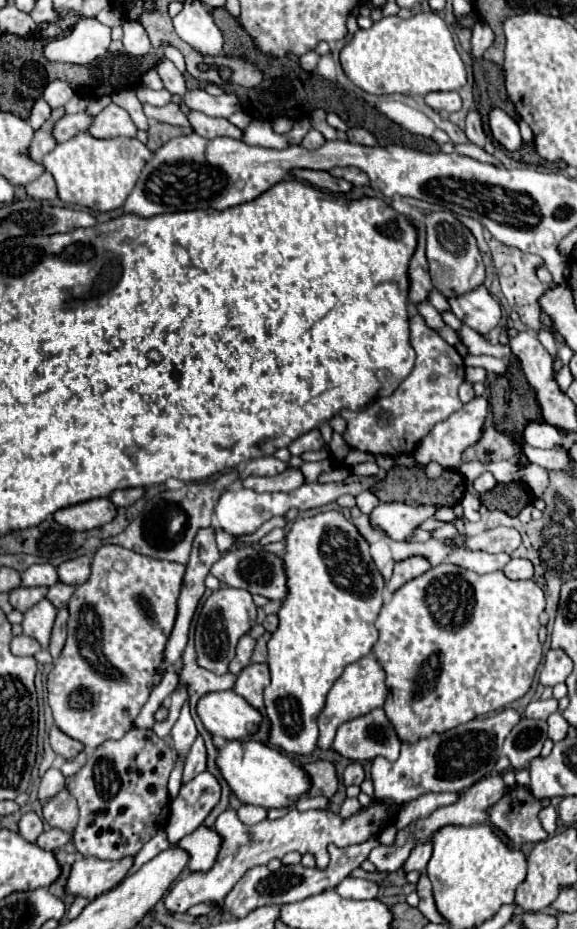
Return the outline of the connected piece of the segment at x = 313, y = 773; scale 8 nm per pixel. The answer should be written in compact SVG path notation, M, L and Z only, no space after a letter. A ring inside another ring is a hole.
M313 761L313 763L305 763L303 771L307 773L309 781L311 781L311 789L307 791L307 795L315 797L315 795L323 795L323 797L333 797L337 787L339 787L339 779L335 775L335 767L329 761Z

